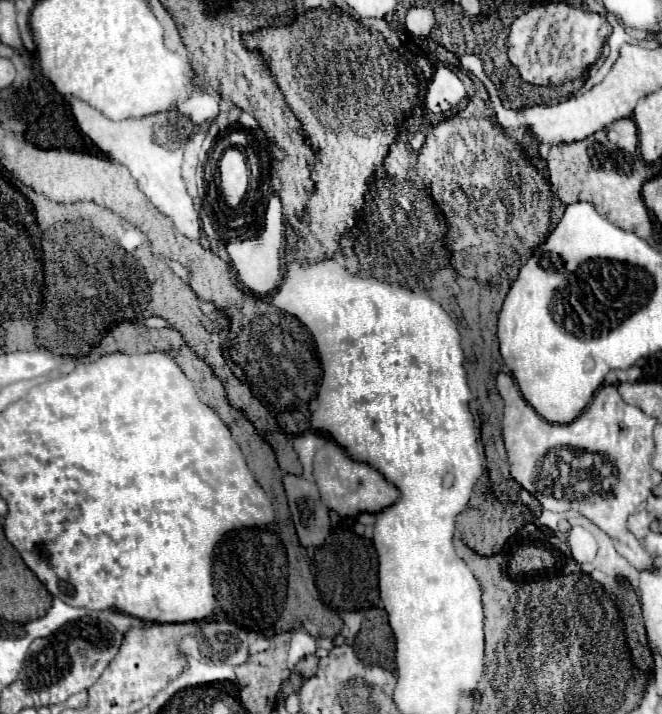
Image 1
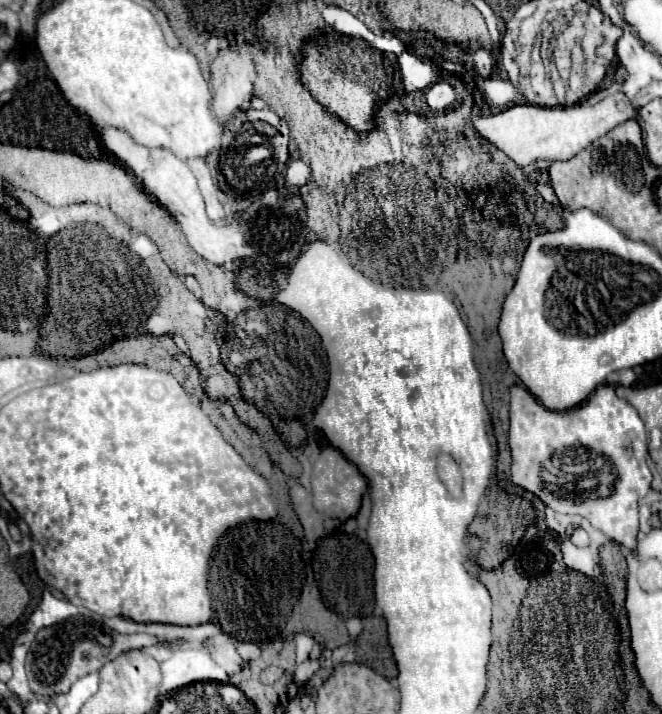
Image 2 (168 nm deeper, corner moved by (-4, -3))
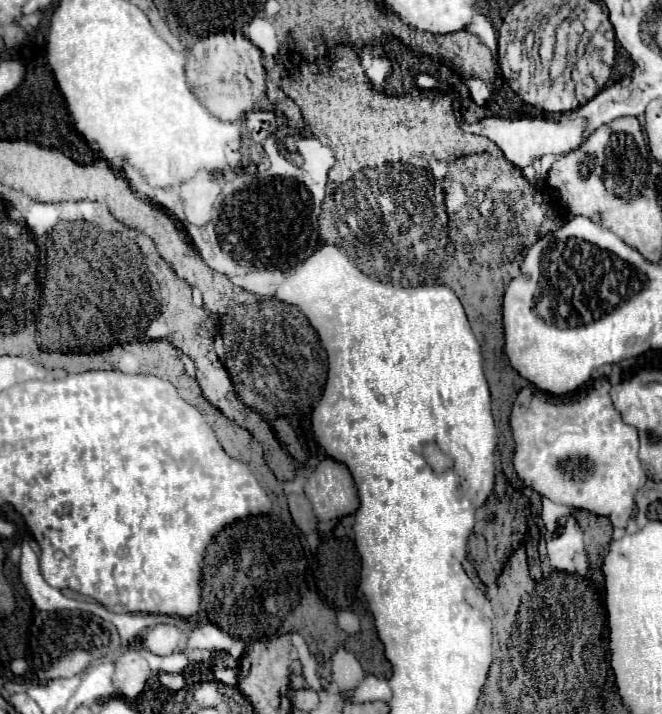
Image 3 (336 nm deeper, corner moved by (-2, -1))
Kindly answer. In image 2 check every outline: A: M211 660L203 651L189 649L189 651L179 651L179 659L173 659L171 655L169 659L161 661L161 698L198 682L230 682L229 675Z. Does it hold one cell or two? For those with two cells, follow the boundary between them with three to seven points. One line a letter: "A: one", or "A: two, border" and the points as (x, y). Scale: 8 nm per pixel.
A: one

